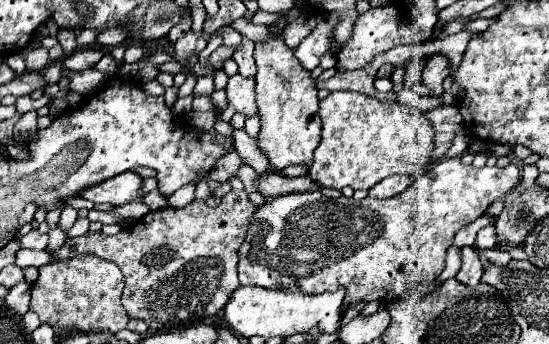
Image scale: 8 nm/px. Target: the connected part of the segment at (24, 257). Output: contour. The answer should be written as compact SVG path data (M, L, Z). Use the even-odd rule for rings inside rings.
M18 250L16 252L16 266L22 266L22 268L26 268L26 266L40 268L48 262L54 262L54 260L52 260L50 252L46 252L46 250Z

